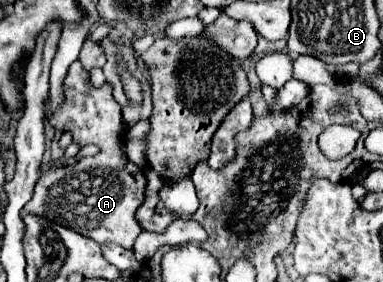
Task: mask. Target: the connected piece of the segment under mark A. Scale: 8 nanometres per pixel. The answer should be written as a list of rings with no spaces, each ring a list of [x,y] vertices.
[[[73,63],[63,81],[65,99],[53,109],[49,99],[45,99],[43,111],[53,129],[71,133],[73,143],[79,147],[97,145],[99,153],[93,157],[83,157],[73,165],[41,175],[33,199],[23,207],[21,217],[37,215],[67,229],[73,229],[97,243],[113,241],[121,247],[131,249],[137,235],[143,231],[135,219],[135,211],[145,199],[145,173],[141,167],[133,165],[125,155],[125,121],[119,103],[113,99],[111,85],[105,83],[95,87],[89,81],[89,73],[81,63]]]

